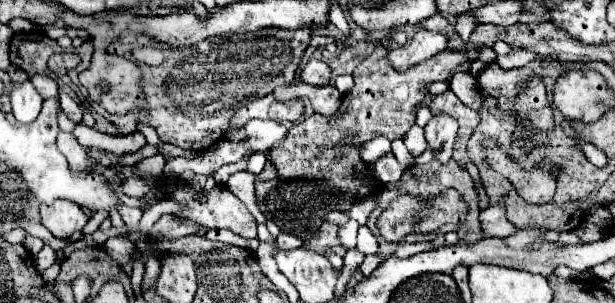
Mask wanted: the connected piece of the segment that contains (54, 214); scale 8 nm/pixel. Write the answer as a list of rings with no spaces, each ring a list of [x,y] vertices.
[[[56,200],[50,206],[42,204],[40,214],[42,224],[60,240],[70,238],[74,232],[80,232],[88,222],[88,216],[84,216],[82,208],[68,200]]]

